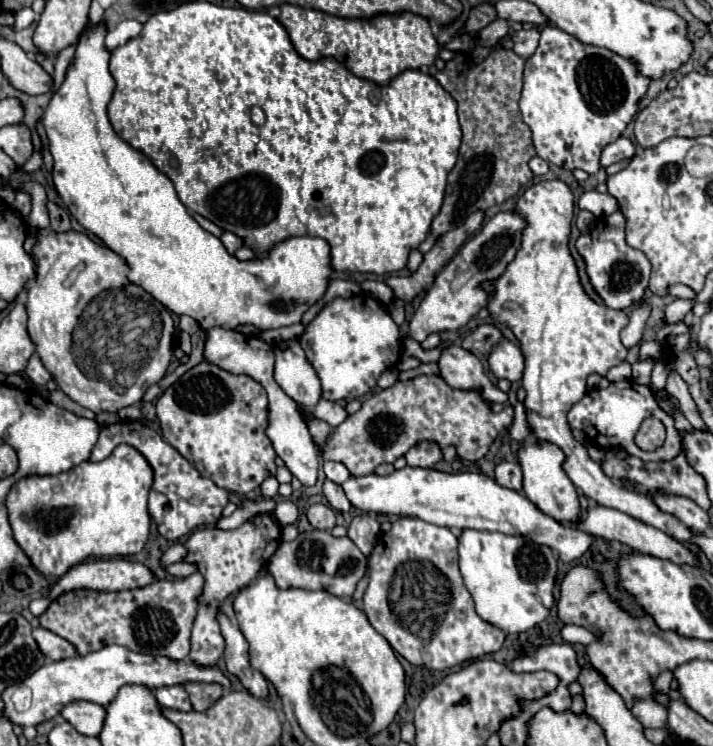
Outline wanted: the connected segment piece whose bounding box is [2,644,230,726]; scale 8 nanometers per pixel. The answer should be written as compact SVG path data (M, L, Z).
M104 646L102 650L86 656L66 658L58 662L46 662L28 680L12 684L2 692L4 716L18 726L36 726L60 714L60 710L74 700L88 700L100 706L108 706L124 684L142 684L148 688L184 684L184 682L218 682L230 688L230 680L218 668L200 668L188 660L174 662L164 656L148 656L132 652L124 646Z

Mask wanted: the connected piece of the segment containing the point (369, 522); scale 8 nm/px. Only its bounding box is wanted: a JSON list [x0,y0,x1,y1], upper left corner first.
[348,514,380,556]

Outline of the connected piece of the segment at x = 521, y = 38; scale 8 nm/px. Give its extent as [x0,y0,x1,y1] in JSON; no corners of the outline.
[510,28,540,58]

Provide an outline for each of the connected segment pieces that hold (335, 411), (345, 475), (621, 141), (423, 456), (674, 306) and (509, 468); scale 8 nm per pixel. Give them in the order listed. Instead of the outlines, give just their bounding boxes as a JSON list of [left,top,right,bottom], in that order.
[[314,398,348,428],[324,460,350,484],[600,138,634,168],[406,442,442,468],[664,298,696,324],[496,462,522,492]]

